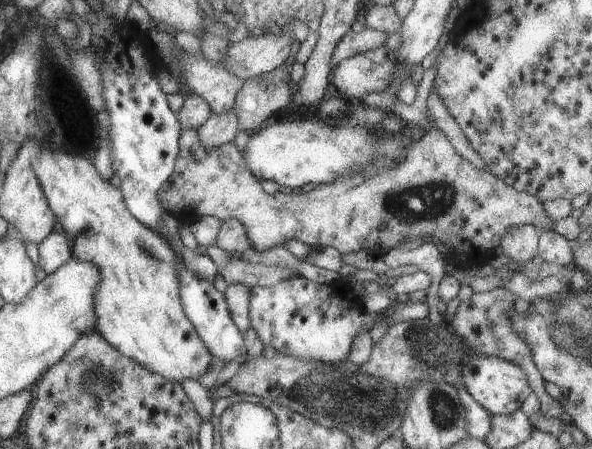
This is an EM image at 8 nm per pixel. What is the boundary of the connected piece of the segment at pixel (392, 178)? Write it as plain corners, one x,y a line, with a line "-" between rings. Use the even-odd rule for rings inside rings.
431,128
418,140
413,141
405,161
396,163
384,171
370,173
350,173
334,179
334,183
319,183
306,193
275,192
267,194
260,187
260,181
249,170
245,158
234,142
226,142
217,148
202,147
197,129
181,129
180,149
177,151
177,163
173,174
164,186
158,190
158,200
169,214
188,213
188,215
214,216
219,220
237,219
248,232
250,245
257,252
282,245
284,239
295,239
313,248
331,247
338,253
349,254
366,250
375,256
383,256
394,245
406,237
418,237
422,241
438,241
451,249
447,263
465,270
476,269
492,251
498,247
501,239
510,227
530,224
540,231
552,230
554,221
546,215
544,204
537,196
521,192
510,187
487,169
474,167
450,143
445,132

